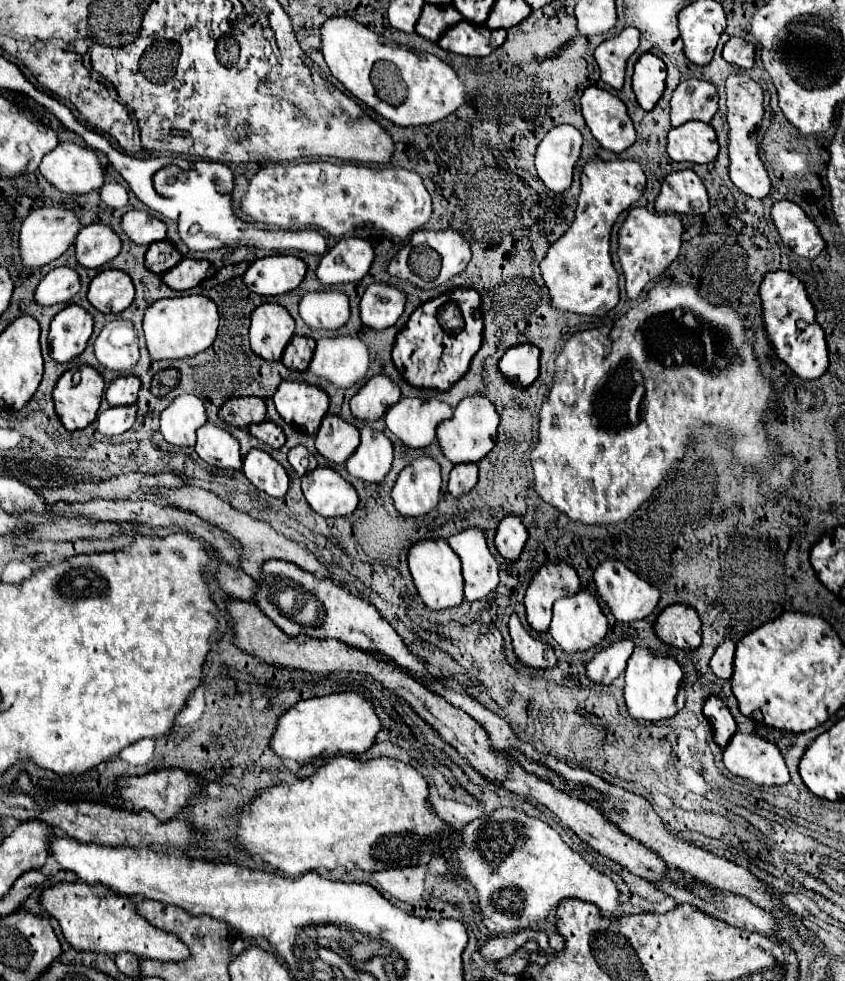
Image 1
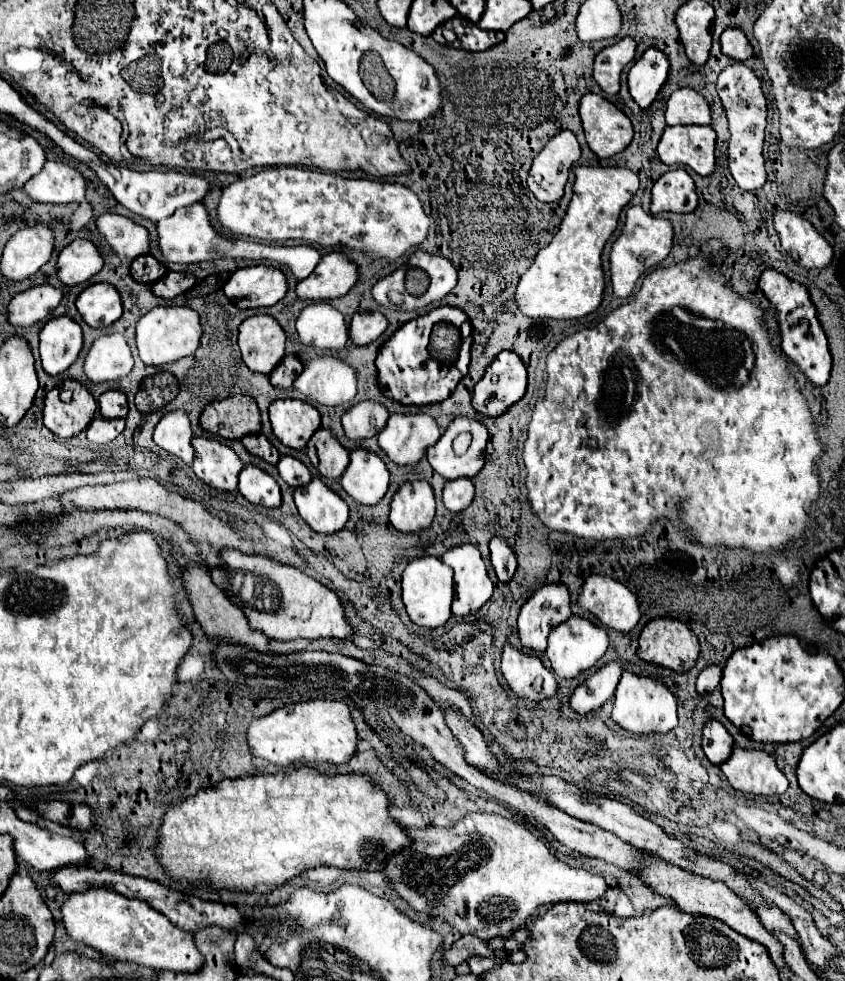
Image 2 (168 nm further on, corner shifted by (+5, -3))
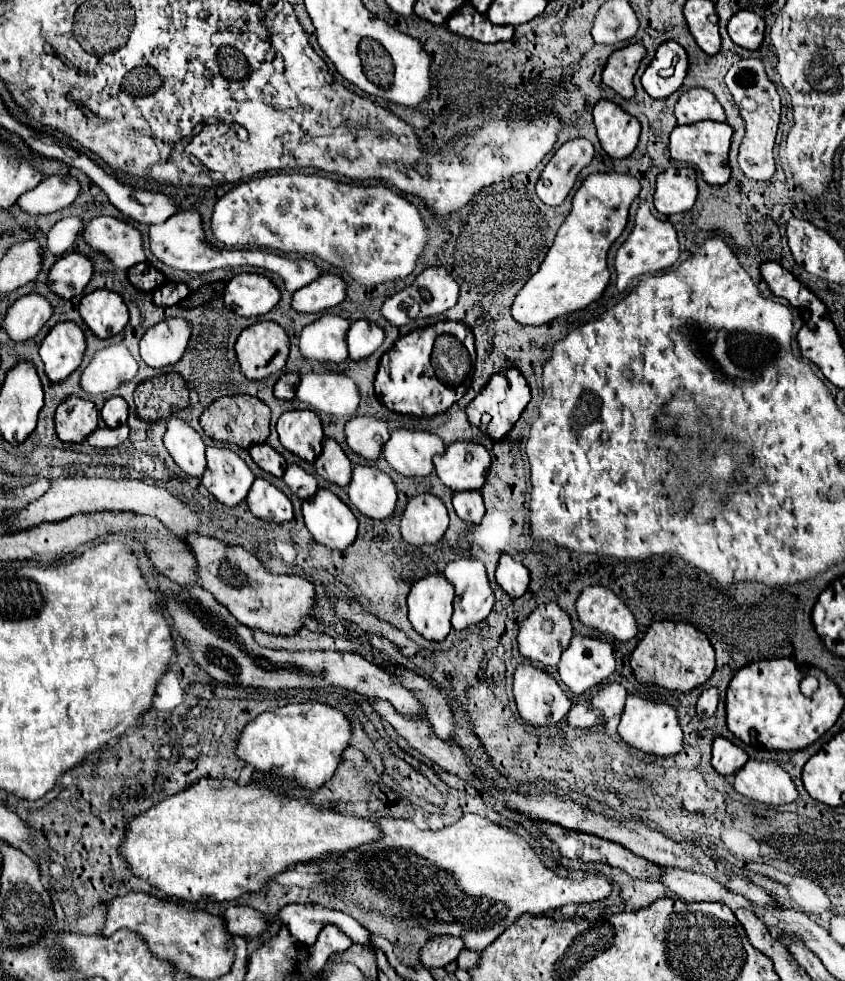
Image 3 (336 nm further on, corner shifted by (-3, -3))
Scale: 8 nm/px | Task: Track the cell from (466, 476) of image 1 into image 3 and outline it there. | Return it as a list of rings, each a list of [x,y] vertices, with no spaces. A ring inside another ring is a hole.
[[[463,490],[461,494],[453,494],[453,508],[461,520],[471,524],[479,524],[485,514],[483,496],[479,490]]]

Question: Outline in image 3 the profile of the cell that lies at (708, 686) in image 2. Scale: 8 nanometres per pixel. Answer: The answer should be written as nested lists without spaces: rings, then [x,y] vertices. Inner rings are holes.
[[[707,688],[703,690],[699,702],[697,702],[697,714],[699,718],[709,718],[715,714],[719,704],[719,690],[717,688]]]

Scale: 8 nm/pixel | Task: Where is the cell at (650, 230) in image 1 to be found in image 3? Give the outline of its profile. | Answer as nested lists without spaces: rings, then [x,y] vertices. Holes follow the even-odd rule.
[[[641,204],[635,214],[635,228],[623,246],[615,254],[615,270],[617,270],[617,290],[625,292],[633,278],[643,274],[655,274],[663,268],[669,268],[679,258],[679,242],[677,232],[669,220],[659,220],[651,214],[647,204]]]

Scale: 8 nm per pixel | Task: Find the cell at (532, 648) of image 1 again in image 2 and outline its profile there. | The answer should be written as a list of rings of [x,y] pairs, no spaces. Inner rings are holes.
[[[505,644],[501,658],[501,672],[509,688],[531,702],[541,702],[557,692],[557,680],[537,656],[523,654],[521,650]]]

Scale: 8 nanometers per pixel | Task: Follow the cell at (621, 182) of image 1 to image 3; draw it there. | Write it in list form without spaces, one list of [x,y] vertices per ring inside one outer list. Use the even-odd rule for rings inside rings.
[[[595,172],[585,178],[573,196],[573,208],[561,224],[553,246],[539,270],[519,290],[511,314],[521,324],[545,324],[559,316],[587,308],[599,300],[609,284],[607,250],[627,224],[631,202],[639,196],[641,182],[631,174]]]

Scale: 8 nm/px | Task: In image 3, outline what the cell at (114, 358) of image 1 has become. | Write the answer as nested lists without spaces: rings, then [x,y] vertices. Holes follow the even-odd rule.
[[[123,344],[107,346],[93,356],[93,362],[83,370],[81,388],[87,394],[101,394],[115,390],[137,374],[137,360]]]

